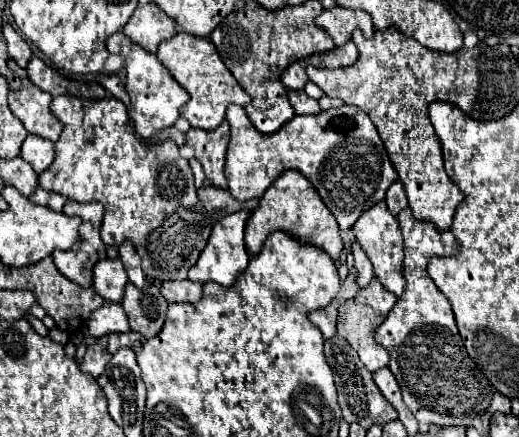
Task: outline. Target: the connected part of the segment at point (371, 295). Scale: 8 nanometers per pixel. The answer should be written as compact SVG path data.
M372 278L372 282L356 294L356 298L344 302L344 304L340 306L340 310L338 310L338 334L350 342L350 346L358 352L360 360L364 362L364 366L366 366L370 372L376 372L376 370L388 366L390 354L388 354L382 346L376 344L374 332L376 332L376 328L384 322L386 314L392 310L392 306L396 304L396 300L398 300L398 298L396 298L392 292L388 292L388 290L380 284L378 278Z

